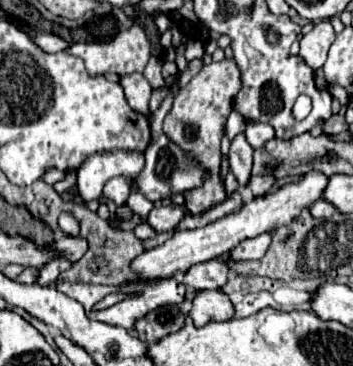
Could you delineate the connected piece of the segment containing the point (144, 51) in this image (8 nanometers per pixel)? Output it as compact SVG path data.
M133 24L127 30L119 30L115 36L107 41L77 42L73 44L69 50L69 54L79 56L85 60L87 72L89 76L97 76L97 74L107 74L107 72L115 72L119 76L127 76L133 72L143 72L145 64L151 58L151 42L145 36L143 28L139 24Z

